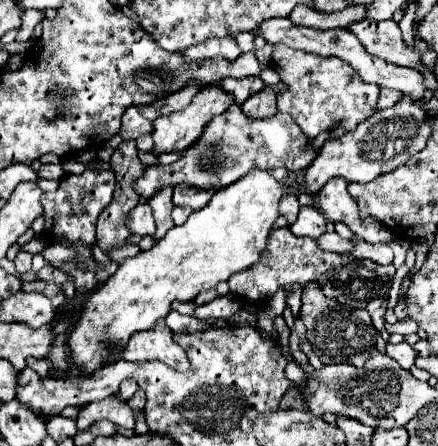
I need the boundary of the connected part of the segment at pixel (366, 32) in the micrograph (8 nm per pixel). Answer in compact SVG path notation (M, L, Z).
M363 20L347 26L347 30L361 40L361 44L371 56L379 56L387 62L411 68L415 68L417 62L421 60L415 50L405 46L401 30L393 20L383 20L383 22Z

